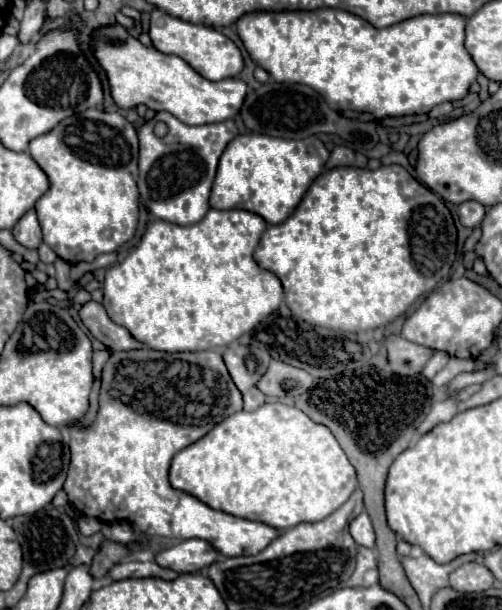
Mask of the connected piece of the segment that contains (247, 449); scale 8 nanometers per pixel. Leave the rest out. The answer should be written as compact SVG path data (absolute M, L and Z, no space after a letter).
M264 404L260 410L240 410L216 424L204 438L180 450L170 466L170 482L214 510L228 512L238 518L264 522L276 530L290 530L302 522L320 522L340 508L356 490L356 470L348 462L334 434L308 418L296 406Z

